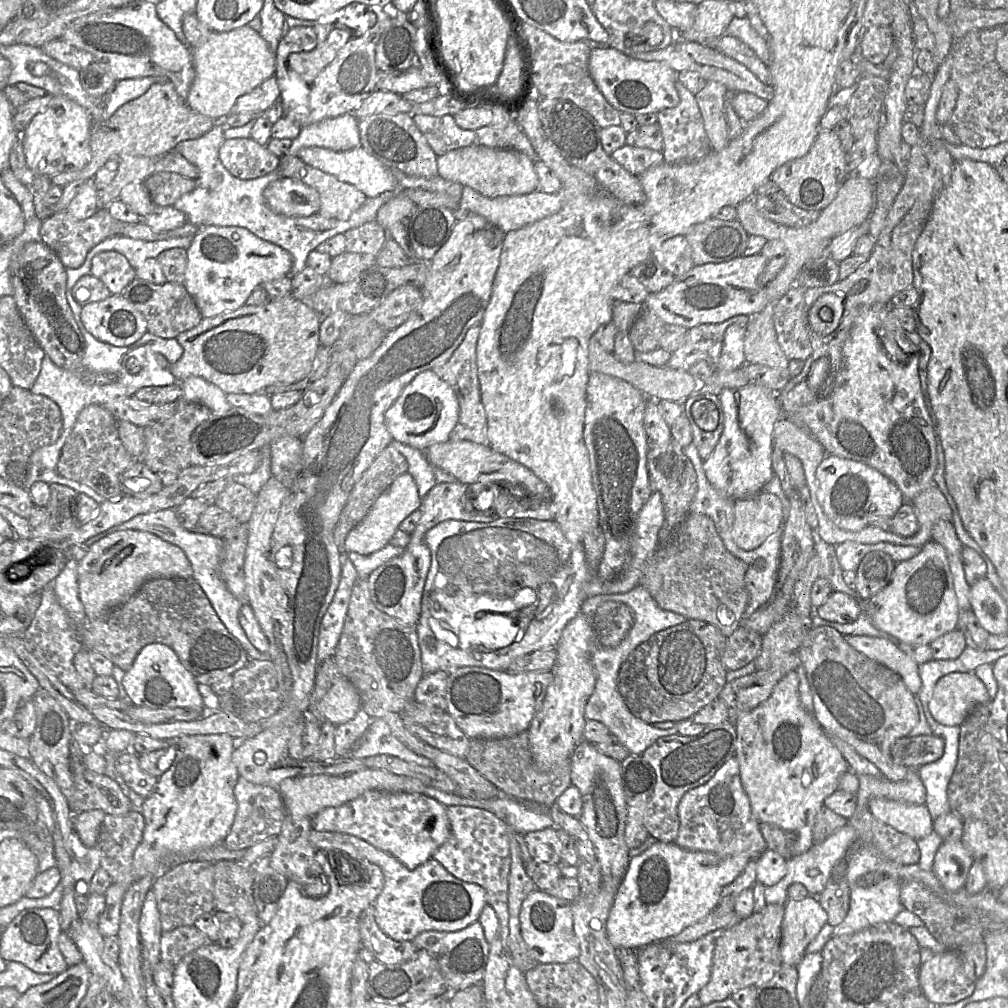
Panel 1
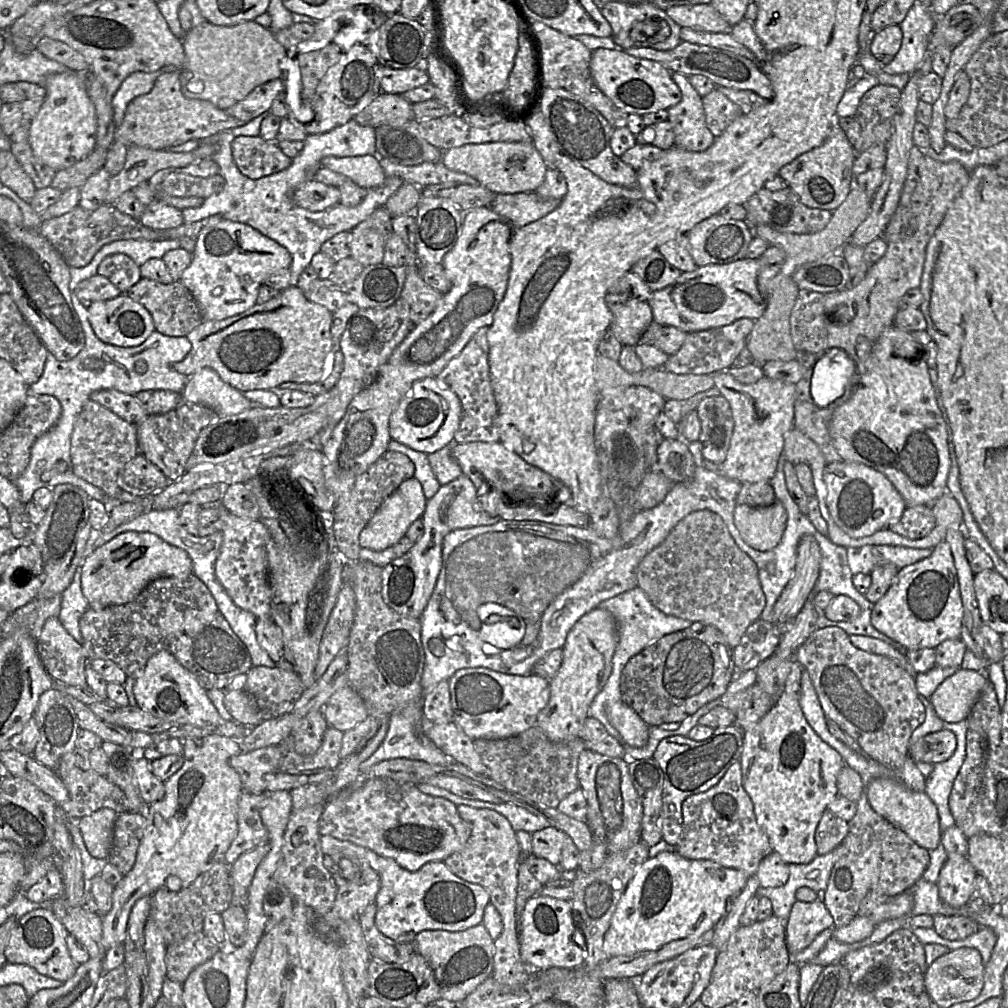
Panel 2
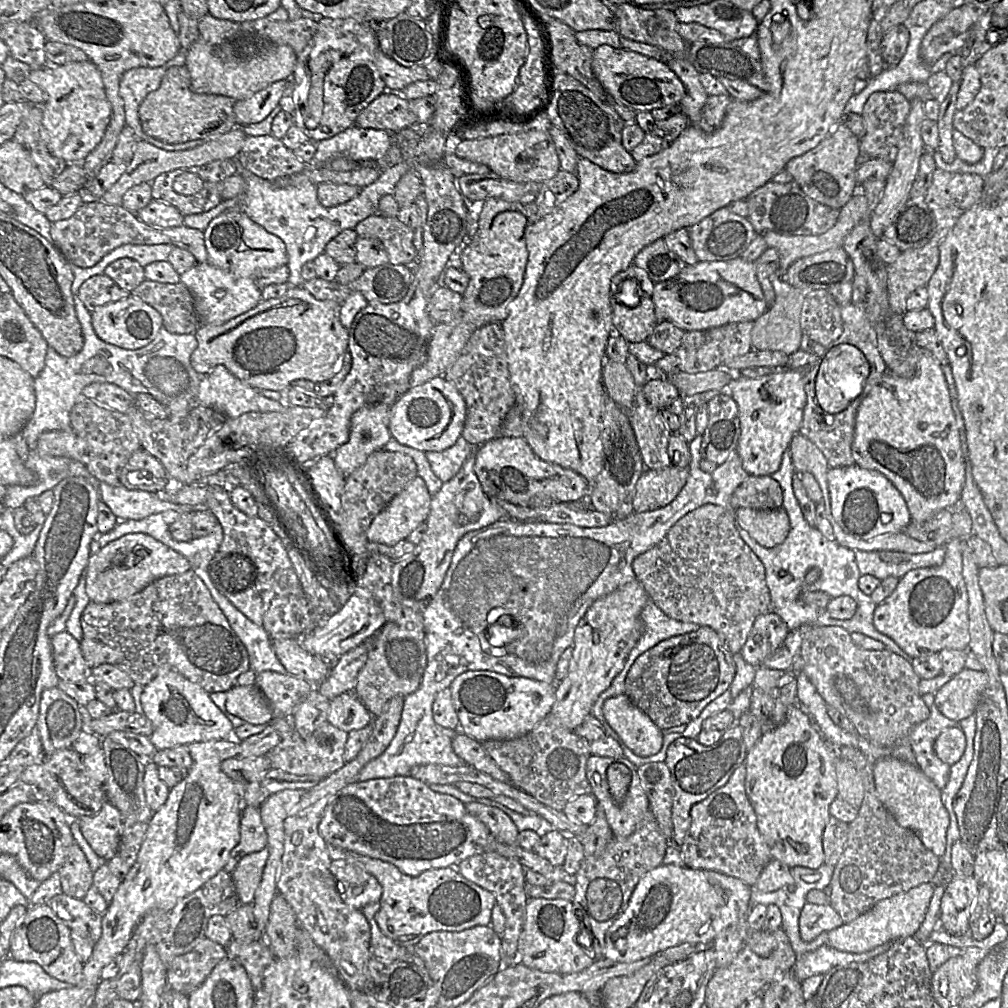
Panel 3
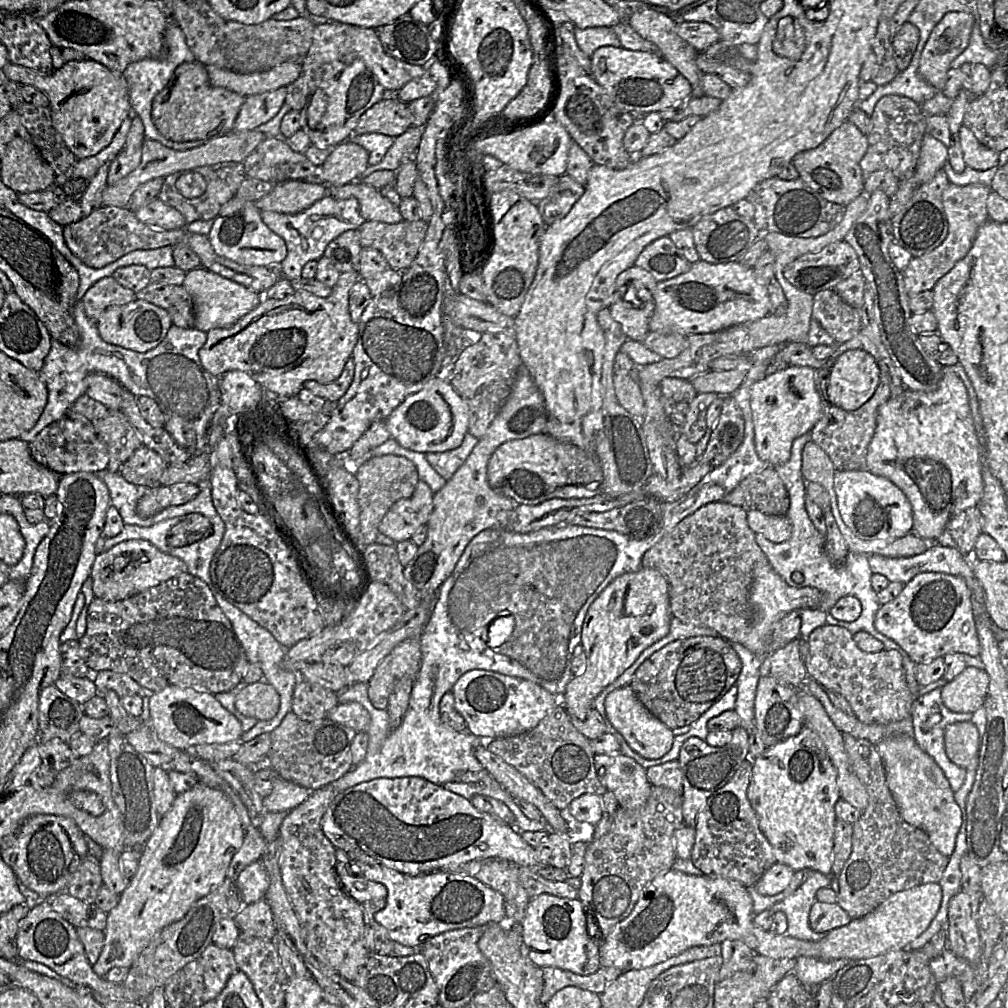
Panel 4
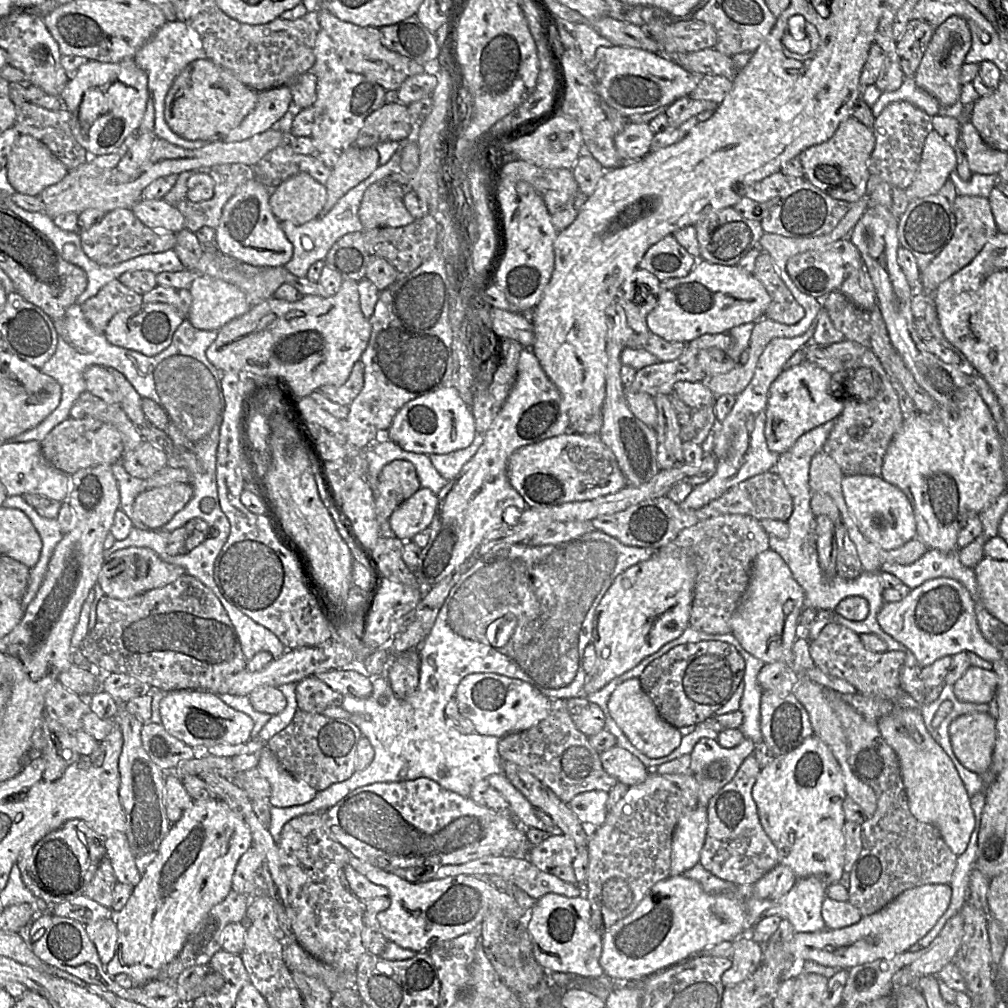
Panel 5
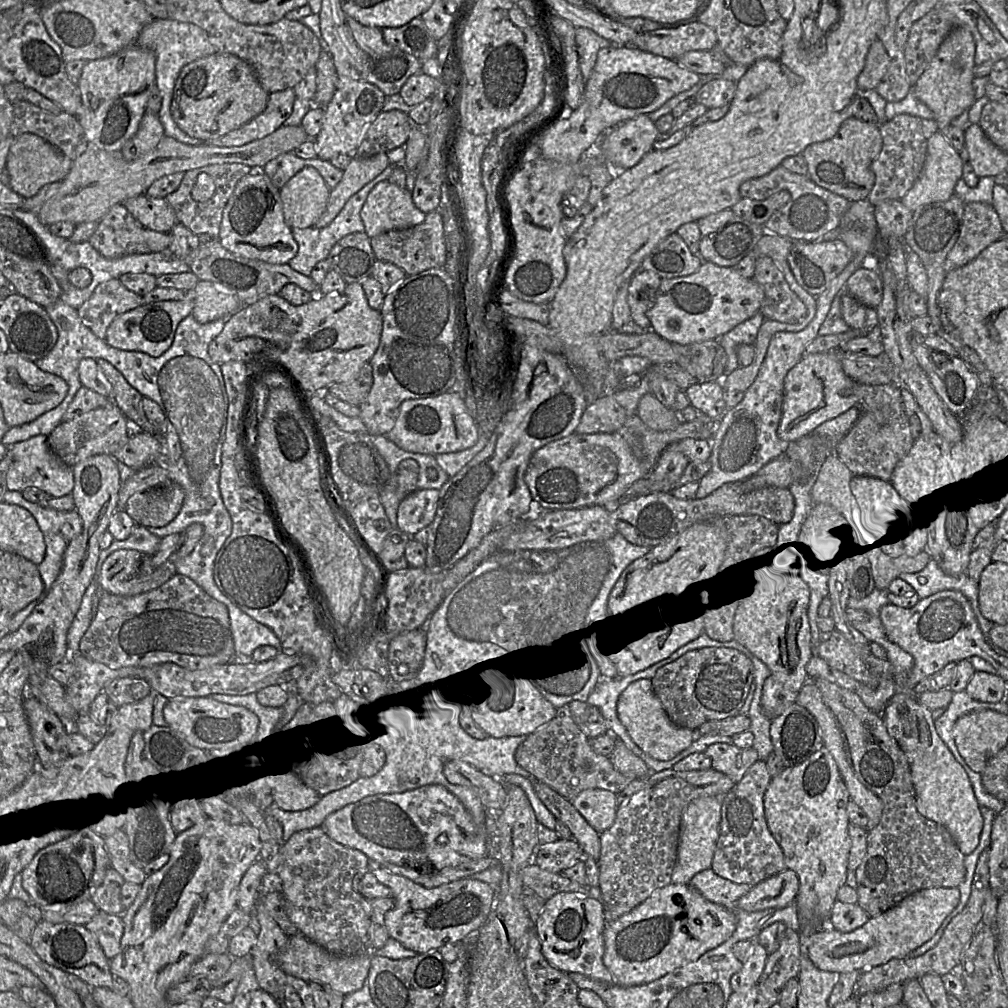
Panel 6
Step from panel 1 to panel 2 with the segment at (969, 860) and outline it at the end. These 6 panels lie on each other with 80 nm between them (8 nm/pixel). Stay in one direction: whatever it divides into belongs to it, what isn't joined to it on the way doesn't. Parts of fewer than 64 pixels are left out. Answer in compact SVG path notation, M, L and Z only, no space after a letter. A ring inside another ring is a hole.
M947 854L936 882L940 898L952 907L964 906L973 891L976 875L967 856Z

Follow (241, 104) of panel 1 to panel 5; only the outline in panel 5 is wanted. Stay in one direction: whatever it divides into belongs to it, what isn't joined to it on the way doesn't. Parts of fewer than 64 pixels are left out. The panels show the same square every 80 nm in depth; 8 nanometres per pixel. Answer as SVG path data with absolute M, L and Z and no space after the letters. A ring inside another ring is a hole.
M288 86L259 92L255 108L222 140L240 142L271 129L286 114L291 103L292 94Z

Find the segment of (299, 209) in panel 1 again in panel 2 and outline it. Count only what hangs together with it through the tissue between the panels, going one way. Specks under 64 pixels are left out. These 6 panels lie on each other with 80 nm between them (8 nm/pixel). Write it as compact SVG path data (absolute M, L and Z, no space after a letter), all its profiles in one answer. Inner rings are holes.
M308 180L291 192L291 198L295 205L319 212L339 204L340 191L337 187Z

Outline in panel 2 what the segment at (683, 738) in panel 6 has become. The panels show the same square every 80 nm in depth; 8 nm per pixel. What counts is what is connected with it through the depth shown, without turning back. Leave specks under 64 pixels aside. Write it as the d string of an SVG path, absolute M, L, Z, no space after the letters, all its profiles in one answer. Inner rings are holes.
M623 701L608 703L606 714L611 725L632 747L643 747L649 738L649 726Z

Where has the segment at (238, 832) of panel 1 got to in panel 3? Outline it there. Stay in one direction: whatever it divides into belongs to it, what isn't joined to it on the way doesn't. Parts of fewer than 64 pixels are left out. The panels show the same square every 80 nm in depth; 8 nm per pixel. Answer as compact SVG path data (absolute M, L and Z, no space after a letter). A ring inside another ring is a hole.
M242 806L240 815L240 841L230 852L224 870L231 874L246 855L268 847L268 835L263 826L260 808Z

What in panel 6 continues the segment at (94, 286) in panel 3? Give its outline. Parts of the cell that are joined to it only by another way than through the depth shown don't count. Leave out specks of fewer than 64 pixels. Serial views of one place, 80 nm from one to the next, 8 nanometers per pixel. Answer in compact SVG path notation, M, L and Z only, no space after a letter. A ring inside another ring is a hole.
M112 279L96 288L78 314L96 336L106 339L108 327L118 316L144 304L143 296L126 288L120 279Z

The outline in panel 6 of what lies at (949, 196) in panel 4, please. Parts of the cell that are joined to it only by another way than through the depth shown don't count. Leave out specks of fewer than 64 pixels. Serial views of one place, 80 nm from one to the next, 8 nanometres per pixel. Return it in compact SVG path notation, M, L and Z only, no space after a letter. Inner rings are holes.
M983 202L965 203L959 237L947 255L946 270L966 265L989 245L1005 236L999 215L992 205Z

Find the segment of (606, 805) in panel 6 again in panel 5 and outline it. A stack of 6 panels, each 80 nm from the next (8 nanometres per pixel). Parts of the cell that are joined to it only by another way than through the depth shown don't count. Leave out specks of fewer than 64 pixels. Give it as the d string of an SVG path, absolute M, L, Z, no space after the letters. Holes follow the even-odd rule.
M591 790L576 795L568 805L582 823L589 822L598 828L604 824L608 814L607 799L608 792Z

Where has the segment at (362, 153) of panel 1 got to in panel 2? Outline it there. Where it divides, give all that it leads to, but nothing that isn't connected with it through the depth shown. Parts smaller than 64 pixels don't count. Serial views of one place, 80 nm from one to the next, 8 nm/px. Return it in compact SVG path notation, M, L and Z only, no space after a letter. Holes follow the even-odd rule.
M373 155L328 156L321 160L320 167L342 174L350 178L359 187L367 190L380 187L386 179L379 164L379 157Z

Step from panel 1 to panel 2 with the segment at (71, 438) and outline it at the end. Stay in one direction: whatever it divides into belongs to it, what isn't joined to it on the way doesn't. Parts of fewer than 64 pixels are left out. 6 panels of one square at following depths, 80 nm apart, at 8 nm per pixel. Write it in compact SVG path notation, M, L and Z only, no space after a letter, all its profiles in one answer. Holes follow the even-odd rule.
M88 400L83 405L70 440L72 471L76 476L101 489L106 497L115 499L122 492L118 484L120 471L139 452L136 425L94 401Z

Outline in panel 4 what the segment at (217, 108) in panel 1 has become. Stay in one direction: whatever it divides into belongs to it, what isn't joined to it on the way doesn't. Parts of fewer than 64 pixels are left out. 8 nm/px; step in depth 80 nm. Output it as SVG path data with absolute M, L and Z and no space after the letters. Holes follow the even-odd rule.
M287 61L265 71L247 74L213 65L206 66L206 69L213 86L226 88L247 97L287 87L301 75L302 64Z

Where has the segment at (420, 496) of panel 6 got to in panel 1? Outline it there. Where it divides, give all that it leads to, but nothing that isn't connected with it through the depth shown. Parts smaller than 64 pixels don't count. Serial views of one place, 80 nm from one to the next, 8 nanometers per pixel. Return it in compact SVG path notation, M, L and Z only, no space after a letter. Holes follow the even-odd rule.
M407 472L399 475L377 498L363 520L348 533L344 542L344 553L356 552L369 555L383 548L390 543L400 523L413 511L420 508L421 501L413 477Z

